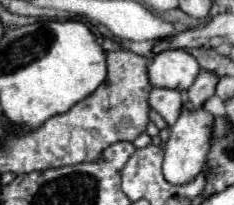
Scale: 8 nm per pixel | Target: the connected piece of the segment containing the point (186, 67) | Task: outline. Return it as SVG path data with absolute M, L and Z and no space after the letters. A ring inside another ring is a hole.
M164 50L150 62L148 76L156 88L188 90L200 72L198 60L186 50Z

